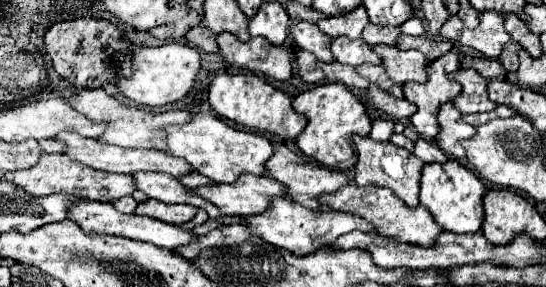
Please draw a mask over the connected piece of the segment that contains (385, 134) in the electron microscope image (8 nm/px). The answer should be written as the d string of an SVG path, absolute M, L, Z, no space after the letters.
M376 119L376 121L372 123L372 133L370 133L370 137L372 137L374 141L390 141L392 133L394 133L394 121Z

